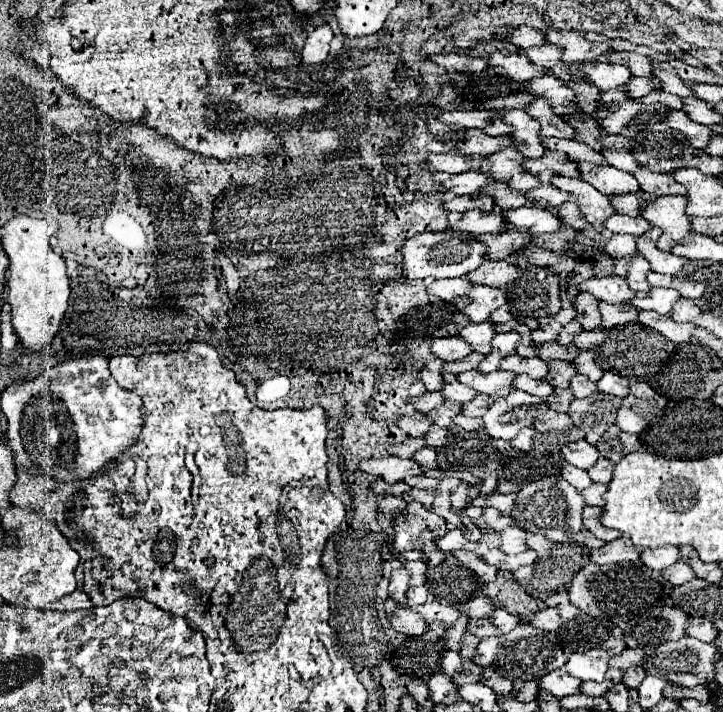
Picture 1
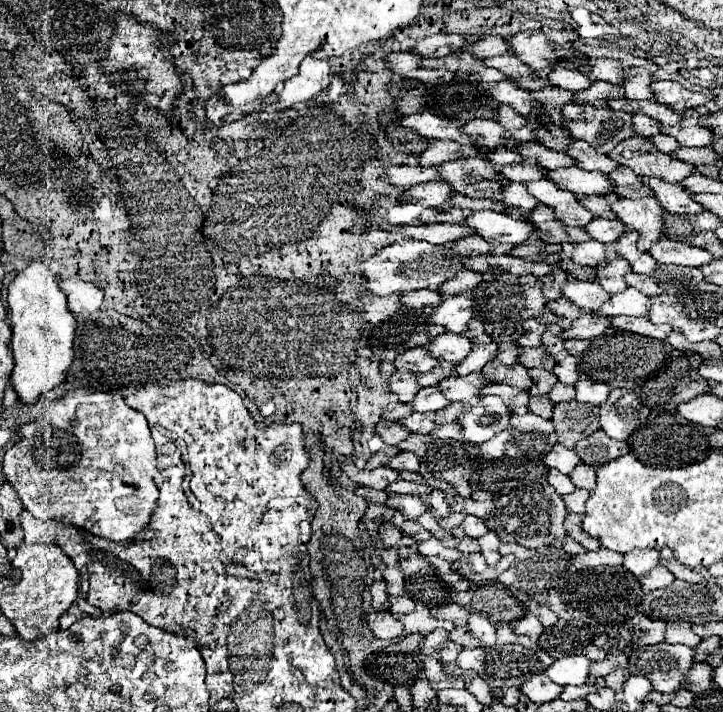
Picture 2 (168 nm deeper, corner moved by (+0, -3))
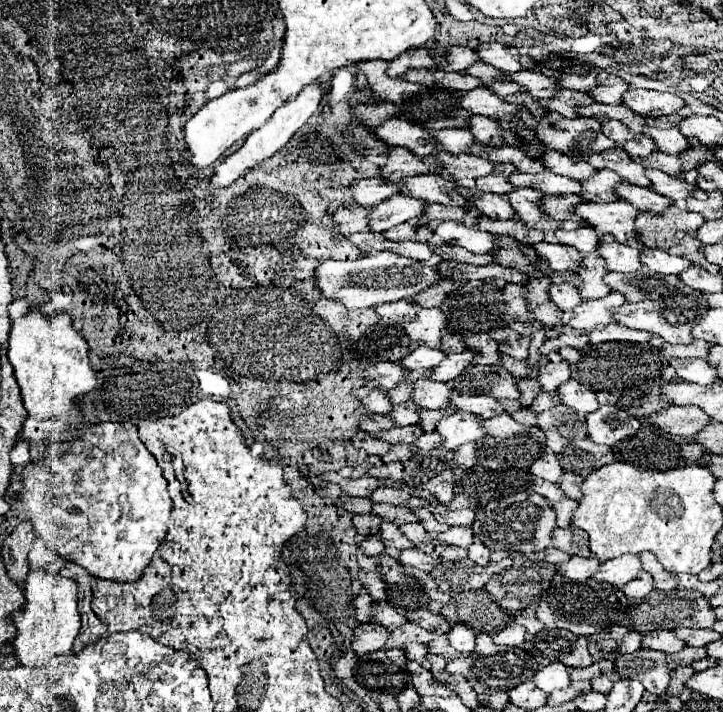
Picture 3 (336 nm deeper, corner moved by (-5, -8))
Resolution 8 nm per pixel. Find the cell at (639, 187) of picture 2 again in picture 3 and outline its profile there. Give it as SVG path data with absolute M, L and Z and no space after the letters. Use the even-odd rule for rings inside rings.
M597 171L593 177L581 181L581 191L577 195L583 197L585 201L609 203L609 201L615 201L617 199L613 187L619 181L621 181L619 175L613 173L613 171Z

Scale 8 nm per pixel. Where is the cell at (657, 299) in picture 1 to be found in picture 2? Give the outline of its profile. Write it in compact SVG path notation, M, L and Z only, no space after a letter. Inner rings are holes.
M636 288L614 294L596 314L600 316L646 316L650 312L652 298Z

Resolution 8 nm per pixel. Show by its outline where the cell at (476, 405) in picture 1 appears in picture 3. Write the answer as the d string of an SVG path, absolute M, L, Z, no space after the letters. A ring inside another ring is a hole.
M421 409L421 411L419 411L419 421L417 421L417 425L419 425L423 431L433 431L439 417L441 417L441 411Z

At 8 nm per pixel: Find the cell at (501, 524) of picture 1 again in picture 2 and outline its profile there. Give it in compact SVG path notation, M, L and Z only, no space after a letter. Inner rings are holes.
M466 516L462 526L466 530L466 536L472 536L472 538L480 538L480 536L484 536L488 532L488 526L484 524L484 520L476 518L476 516Z

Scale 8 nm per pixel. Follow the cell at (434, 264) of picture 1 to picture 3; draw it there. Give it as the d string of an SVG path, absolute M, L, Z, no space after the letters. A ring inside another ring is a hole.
M391 251L369 253L357 261L325 261L315 269L313 275L319 291L327 299L341 301L349 311L413 297L441 279L441 273L437 269L421 265L419 261L413 261L409 257L393 255Z

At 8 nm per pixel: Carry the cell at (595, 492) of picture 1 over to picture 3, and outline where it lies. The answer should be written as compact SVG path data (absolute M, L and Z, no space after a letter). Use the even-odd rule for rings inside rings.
M567 497L551 505L551 509L557 513L557 527L569 527L569 515L573 515L573 507L577 507L577 501Z

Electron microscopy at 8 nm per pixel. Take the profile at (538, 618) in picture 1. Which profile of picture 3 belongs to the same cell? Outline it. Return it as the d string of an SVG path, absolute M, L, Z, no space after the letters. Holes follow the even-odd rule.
M507 625L505 629L493 633L493 643L495 645L507 645L507 647L519 647L525 641L525 629L521 625Z

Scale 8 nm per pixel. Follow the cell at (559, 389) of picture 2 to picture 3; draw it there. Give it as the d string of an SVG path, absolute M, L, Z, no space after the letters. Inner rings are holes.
M541 393L541 395L535 397L535 401L529 405L529 409L531 409L533 413L541 413L541 411L545 411L545 409L555 407L557 403L559 403L559 395L555 395L555 393Z

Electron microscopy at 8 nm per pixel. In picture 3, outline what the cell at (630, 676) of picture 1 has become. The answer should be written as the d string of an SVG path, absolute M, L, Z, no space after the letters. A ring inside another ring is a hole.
M607 673L607 675L599 675L599 677L593 677L591 679L591 687L593 691L599 691L599 693L609 693L609 689L613 687L613 683L619 679L617 673Z

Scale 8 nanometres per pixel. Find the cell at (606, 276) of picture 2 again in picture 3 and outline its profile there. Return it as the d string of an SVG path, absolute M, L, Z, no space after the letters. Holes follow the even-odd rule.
M589 253L579 261L579 267L575 267L575 273L581 277L579 295L583 299L601 299L605 297L611 289L603 283L605 271L605 261L599 259L599 255Z

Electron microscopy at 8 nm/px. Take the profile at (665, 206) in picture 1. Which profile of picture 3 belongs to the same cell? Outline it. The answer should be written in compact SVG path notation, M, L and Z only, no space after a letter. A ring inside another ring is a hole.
M627 201L579 203L573 211L583 221L583 225L593 227L597 233L609 233L619 243L637 243L637 247L643 249L633 233L633 219L637 211Z

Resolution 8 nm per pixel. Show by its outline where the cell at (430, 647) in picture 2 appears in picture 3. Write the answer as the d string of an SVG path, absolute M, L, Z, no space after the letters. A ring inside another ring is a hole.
M409 643L409 645L403 647L403 651L405 651L405 657L409 661L417 661L419 665L429 667L427 665L427 647L423 643Z

